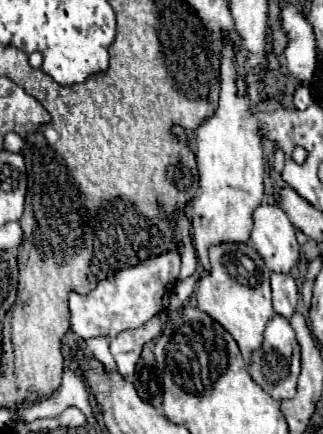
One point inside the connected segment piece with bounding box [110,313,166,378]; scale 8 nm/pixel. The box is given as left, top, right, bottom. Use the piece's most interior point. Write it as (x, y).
(126, 347)

